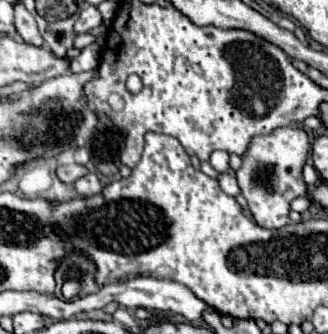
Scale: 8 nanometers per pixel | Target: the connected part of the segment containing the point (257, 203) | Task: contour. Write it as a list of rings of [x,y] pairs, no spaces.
[[[296,125],[276,129],[272,135],[254,137],[248,151],[242,157],[242,167],[236,171],[238,185],[242,195],[248,201],[250,213],[260,227],[280,229],[288,225],[290,201],[300,196],[306,196],[306,183],[302,179],[302,165],[306,163],[310,143],[308,135]]]

